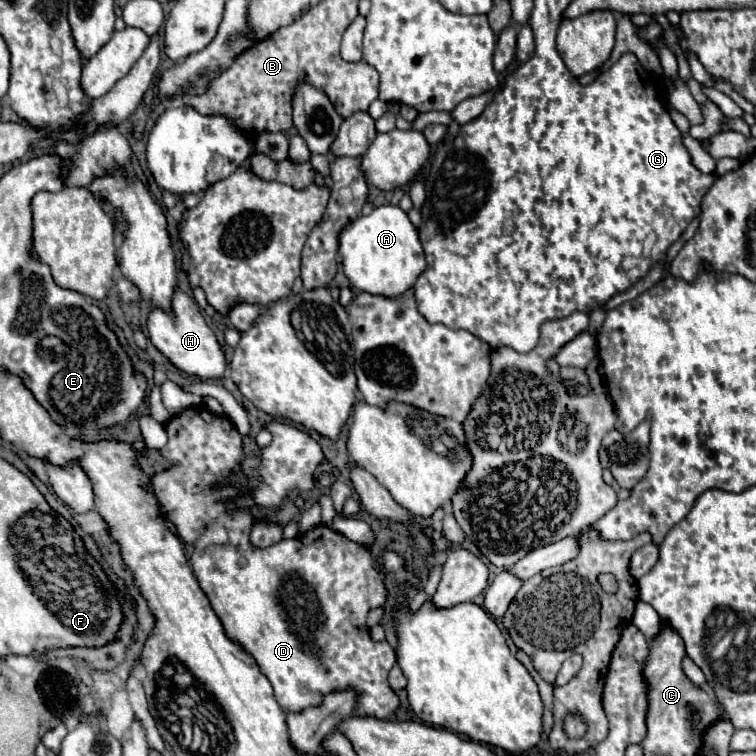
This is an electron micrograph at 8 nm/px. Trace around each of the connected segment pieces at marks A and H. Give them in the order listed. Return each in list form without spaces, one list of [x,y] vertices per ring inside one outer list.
[[[378,206],[372,214],[352,220],[340,234],[340,254],[344,274],[358,290],[386,298],[400,298],[428,268],[418,230],[398,206]]]
[[[174,290],[174,296],[170,300],[170,310],[164,310],[160,306],[152,306],[148,314],[148,336],[152,344],[180,370],[194,374],[202,380],[208,378],[222,378],[226,374],[226,360],[224,352],[214,336],[214,332],[208,328],[204,316],[200,314],[200,308],[196,306],[194,298],[190,298],[182,290]]]

